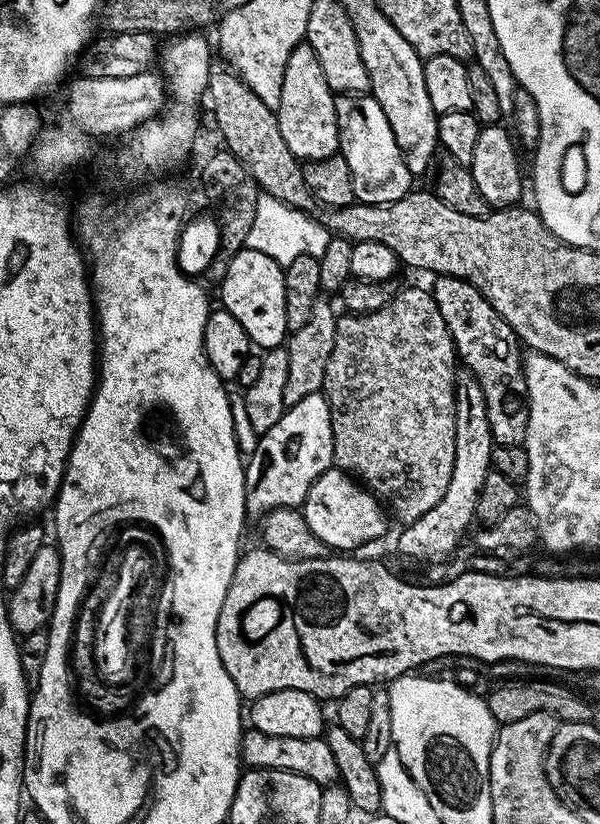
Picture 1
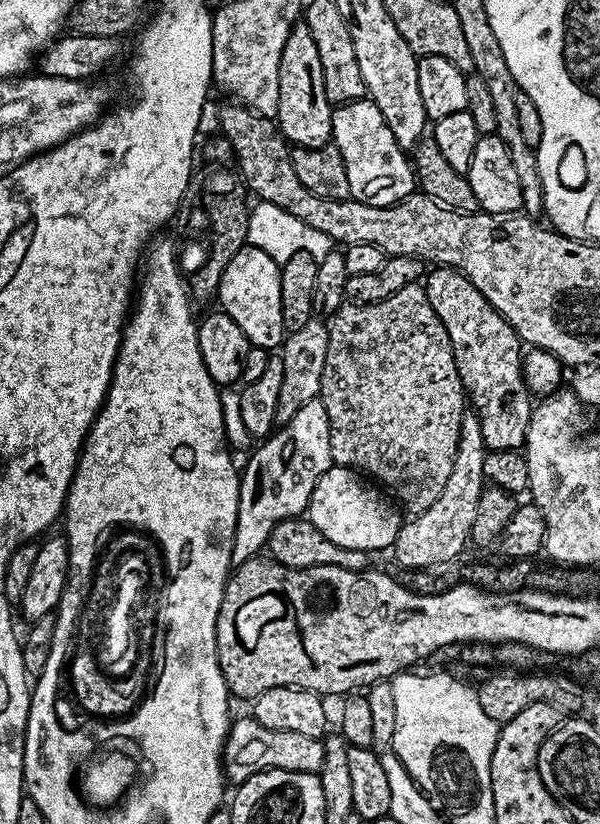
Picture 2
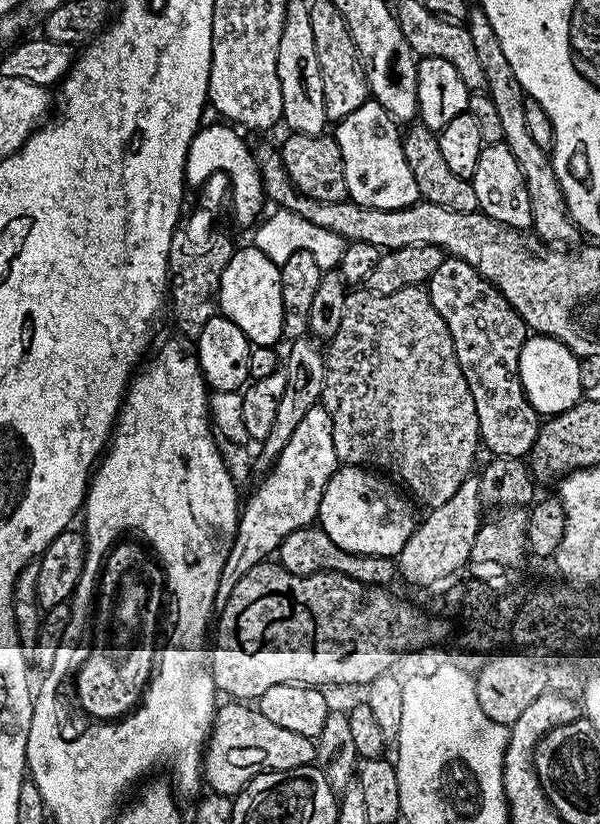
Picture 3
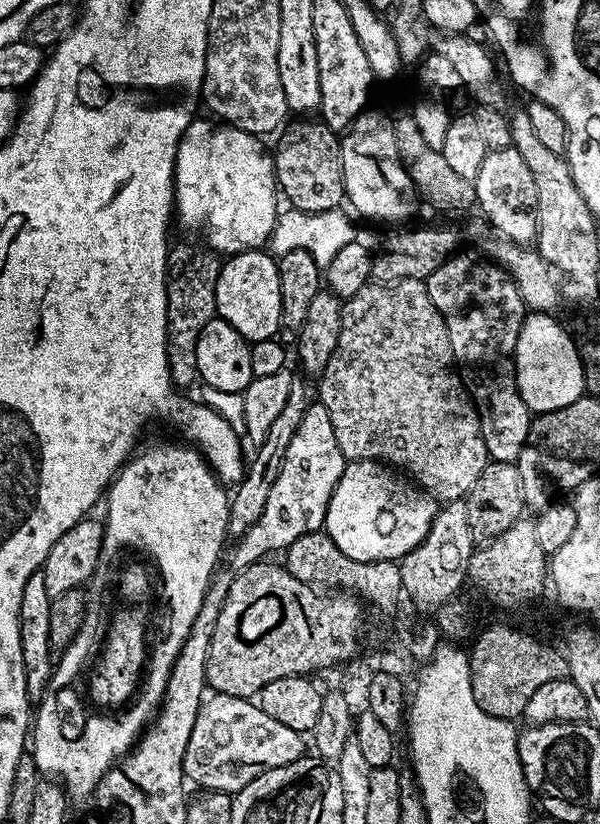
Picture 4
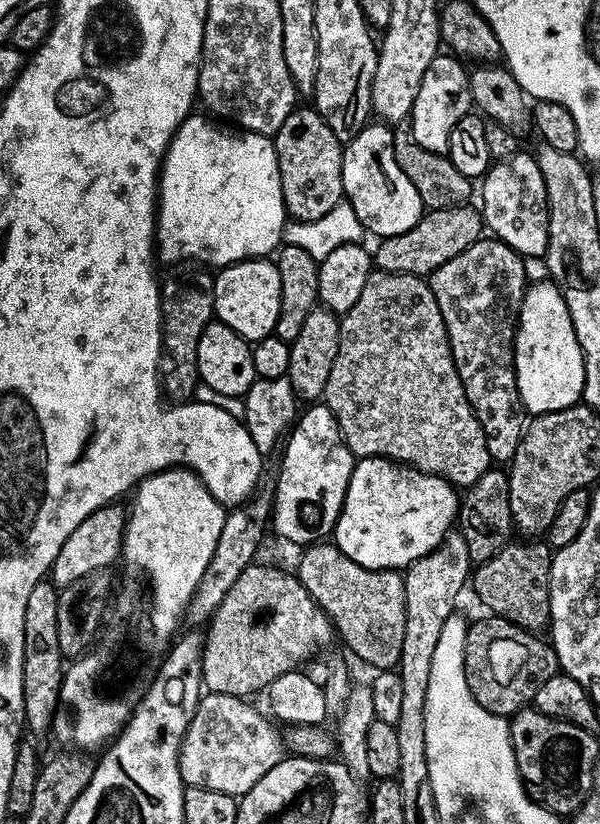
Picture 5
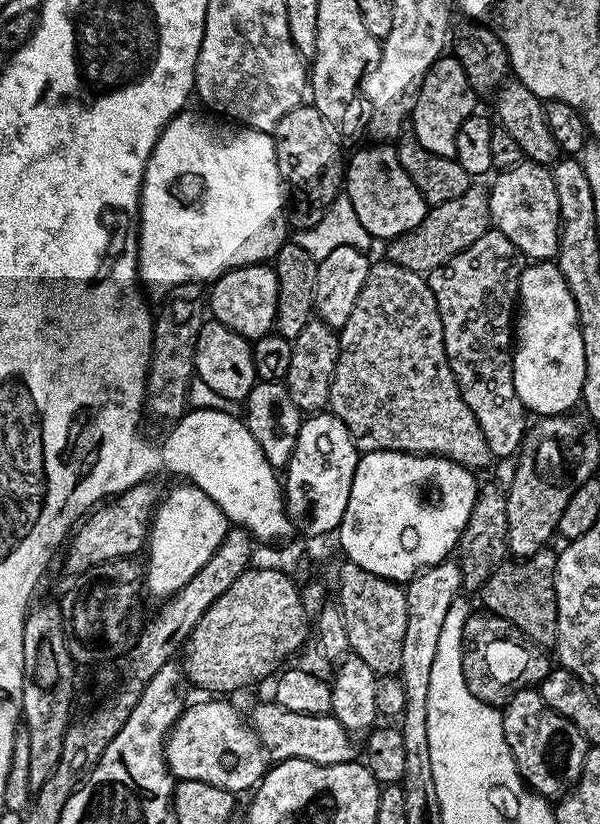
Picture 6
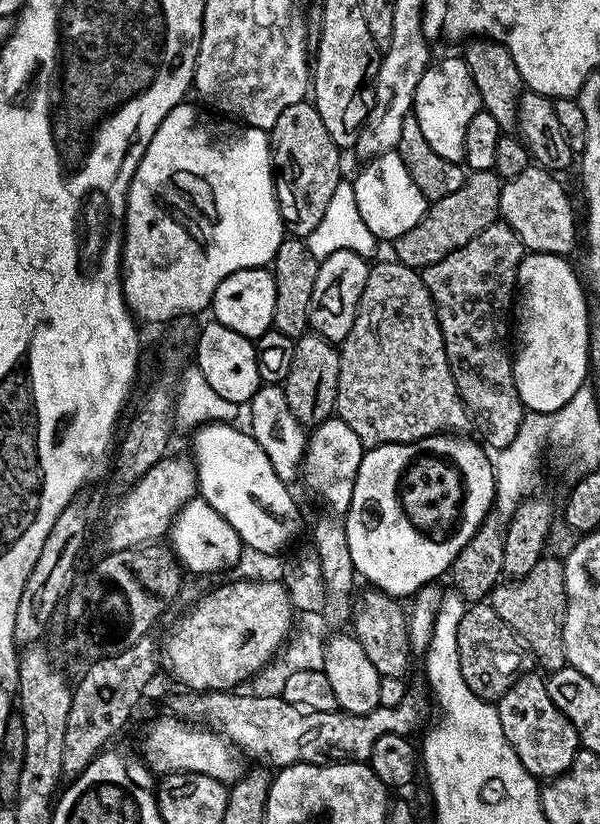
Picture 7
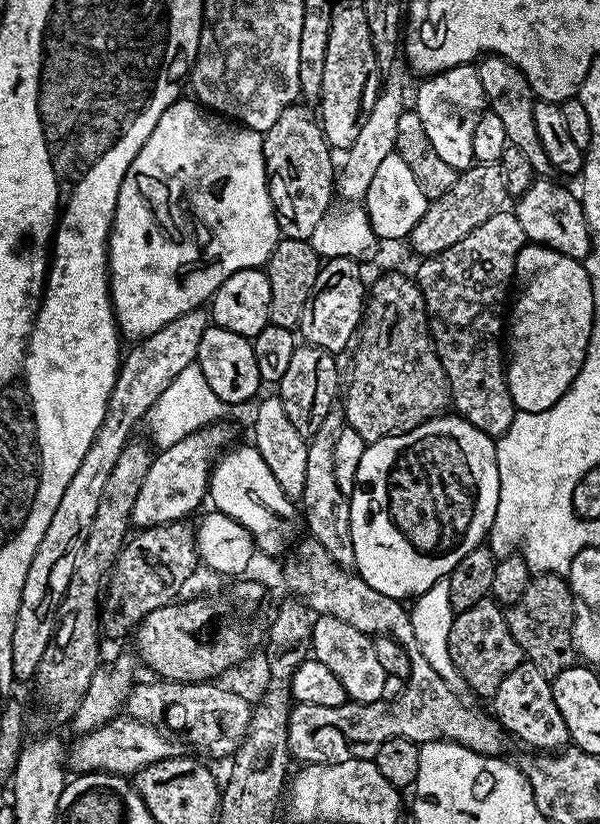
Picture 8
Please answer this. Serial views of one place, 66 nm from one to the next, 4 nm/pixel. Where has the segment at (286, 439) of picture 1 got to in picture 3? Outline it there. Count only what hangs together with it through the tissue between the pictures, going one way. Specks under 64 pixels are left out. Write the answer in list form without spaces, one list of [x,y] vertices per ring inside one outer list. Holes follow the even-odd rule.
[[[323,406],[311,408],[306,413],[306,418],[298,422],[298,427],[294,430],[294,435],[290,442],[286,442],[286,447],[280,451],[276,463],[268,469],[263,477],[264,485],[253,494],[248,500],[248,505],[243,505],[236,522],[236,537],[230,546],[230,554],[226,554],[226,562],[222,566],[222,574],[218,578],[218,590],[216,591],[216,608],[221,609],[226,606],[230,594],[234,594],[234,586],[255,564],[263,564],[269,559],[268,556],[279,549],[280,544],[286,538],[286,534],[294,534],[294,530],[302,530],[317,523],[320,515],[320,503],[322,494],[330,482],[330,478],[336,473],[338,461],[334,450],[334,434],[332,433],[332,423],[330,414],[326,414]]]

